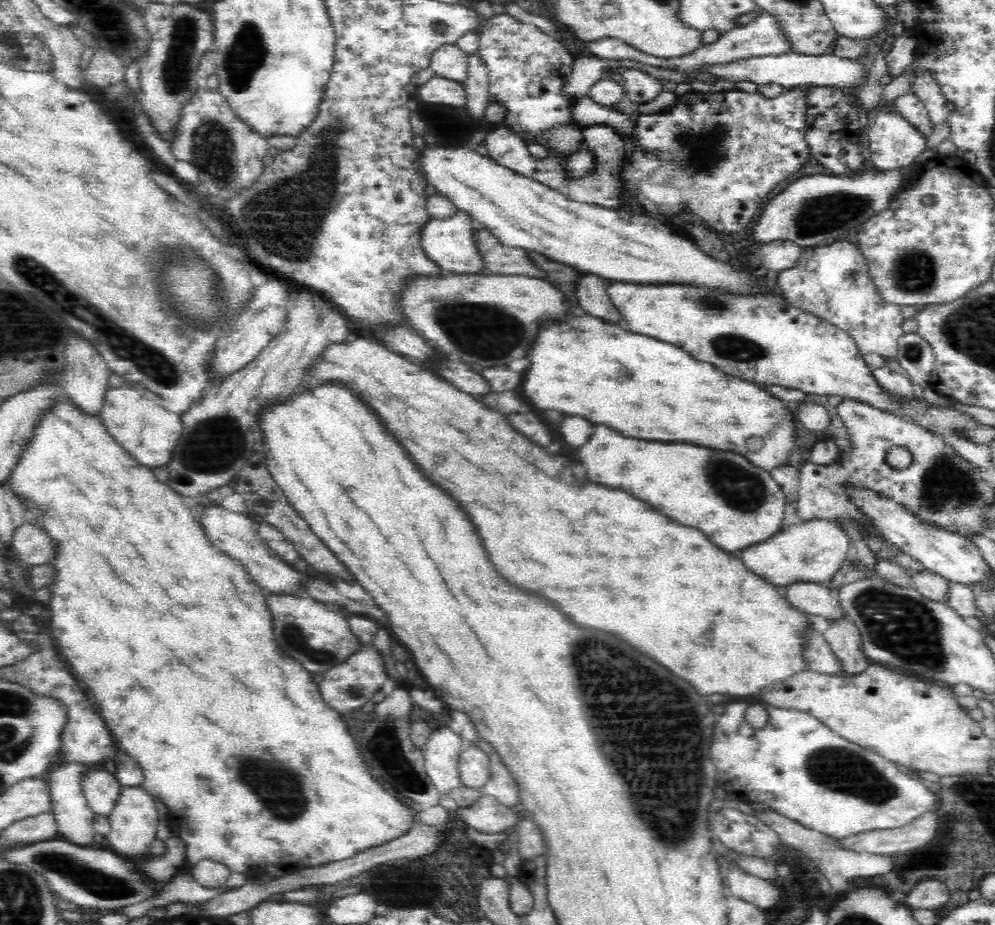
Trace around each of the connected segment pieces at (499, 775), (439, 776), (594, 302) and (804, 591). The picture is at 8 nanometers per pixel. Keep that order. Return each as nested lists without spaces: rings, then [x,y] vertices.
[[[496,753],[488,755],[491,775],[489,782],[482,788],[482,794],[492,795],[510,808],[518,808],[518,804],[521,803],[521,795],[518,792],[518,784],[510,774],[510,769],[505,767]]]
[[[448,726],[432,730],[424,744],[422,751],[425,771],[433,785],[442,793],[463,785],[459,758],[465,745],[459,733]]]
[[[580,274],[577,284],[575,298],[580,312],[615,325],[623,324],[622,316],[610,300],[602,278]]]
[[[796,583],[784,588],[778,587],[780,592],[786,590],[786,598],[790,606],[798,609],[802,614],[811,618],[824,618],[827,622],[844,620],[846,614],[840,600],[832,596],[831,590],[821,583]]]

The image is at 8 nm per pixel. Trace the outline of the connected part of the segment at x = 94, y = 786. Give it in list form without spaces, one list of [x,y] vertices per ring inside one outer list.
[[[88,769],[80,782],[87,803],[96,814],[109,816],[110,811],[119,799],[120,790],[124,787],[114,774],[104,770]]]

